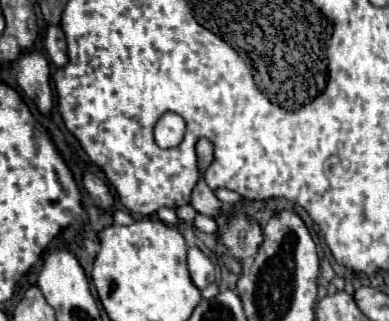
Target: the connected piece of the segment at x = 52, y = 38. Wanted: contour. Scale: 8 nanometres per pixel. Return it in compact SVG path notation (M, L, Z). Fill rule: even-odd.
M48 26L48 30L46 30L46 52L48 52L50 60L52 60L58 68L68 62L66 38L64 38L60 26Z

